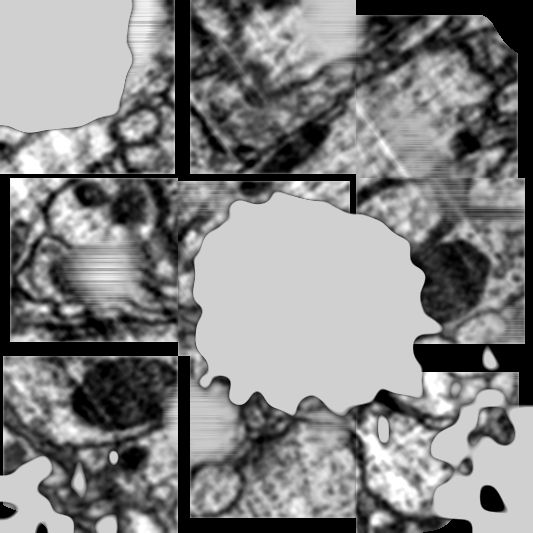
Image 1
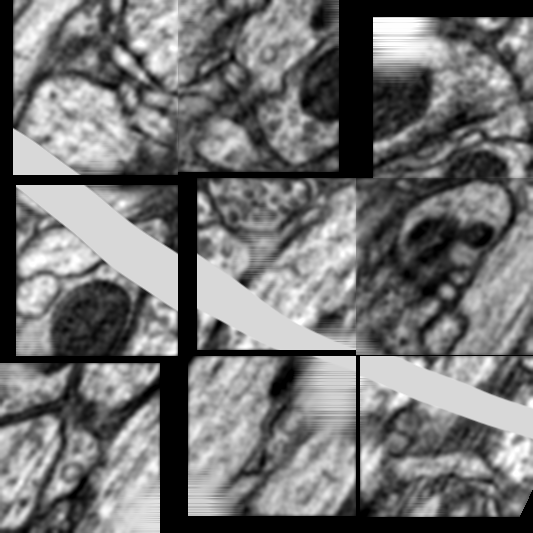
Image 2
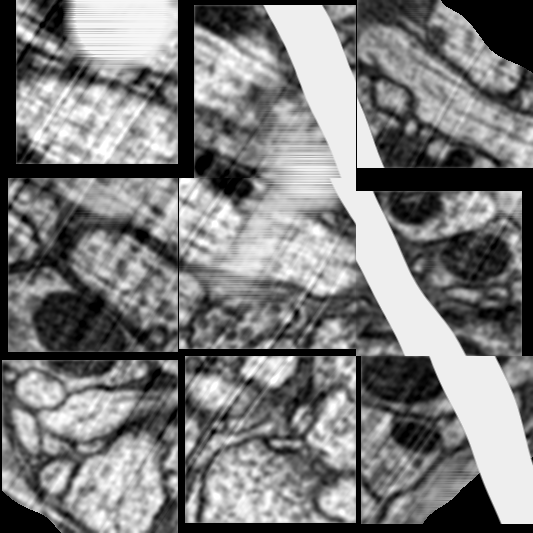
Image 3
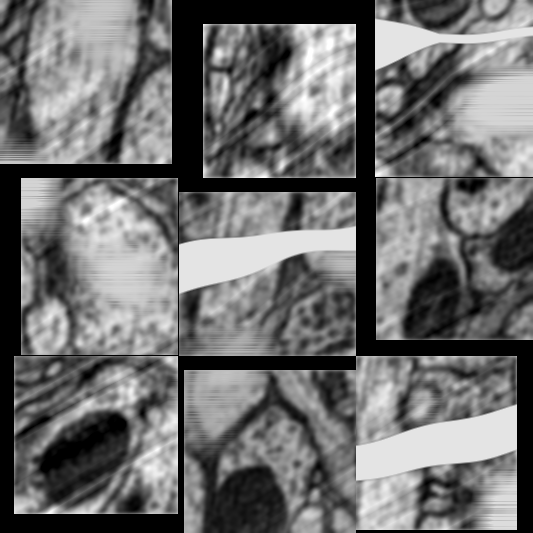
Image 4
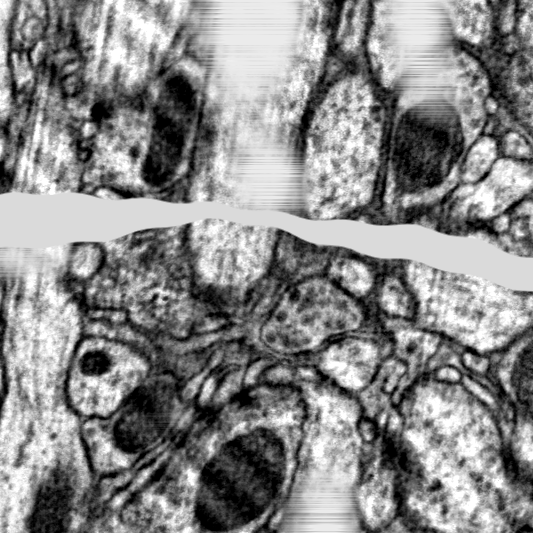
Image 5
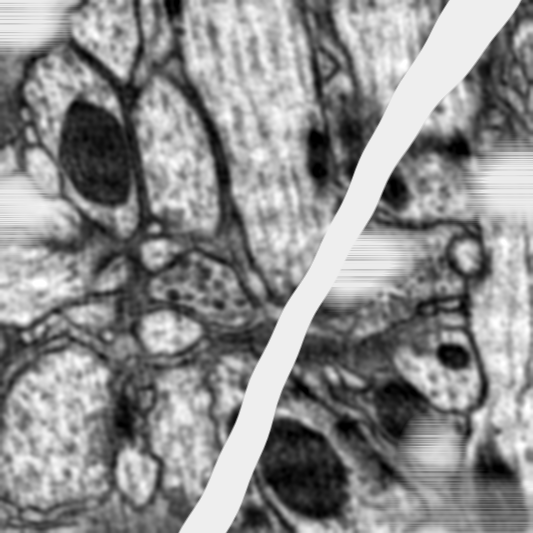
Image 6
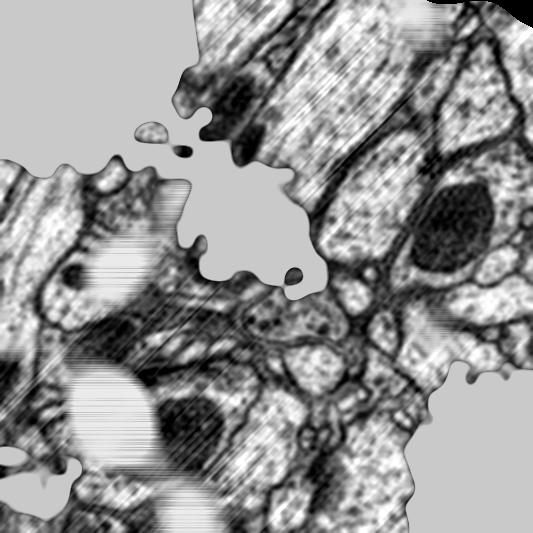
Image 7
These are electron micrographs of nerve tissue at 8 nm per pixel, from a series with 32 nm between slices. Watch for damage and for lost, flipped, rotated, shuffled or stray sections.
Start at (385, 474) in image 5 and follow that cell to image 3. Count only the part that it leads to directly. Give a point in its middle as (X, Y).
(348, 500)

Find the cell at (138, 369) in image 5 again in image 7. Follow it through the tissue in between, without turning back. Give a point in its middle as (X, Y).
(82, 291)

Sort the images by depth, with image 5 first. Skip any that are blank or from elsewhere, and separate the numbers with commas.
5, 7, 6, 4, 1, 2, 3

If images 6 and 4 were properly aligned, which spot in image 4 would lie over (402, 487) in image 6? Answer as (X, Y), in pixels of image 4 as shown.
(526, 305)

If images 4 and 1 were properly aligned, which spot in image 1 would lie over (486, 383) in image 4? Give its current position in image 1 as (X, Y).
(220, 155)

